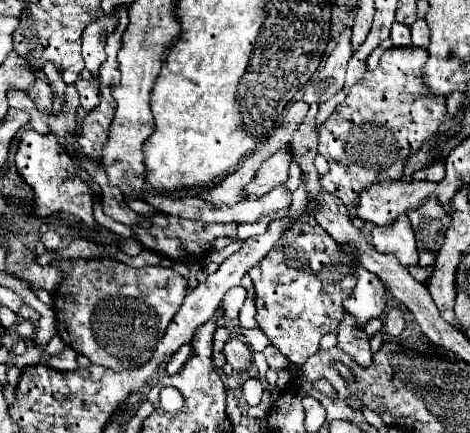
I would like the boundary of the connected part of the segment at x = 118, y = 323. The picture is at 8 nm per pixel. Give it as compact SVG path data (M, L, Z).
M110 257L54 263L64 273L60 287L52 293L58 335L76 353L112 371L146 363L186 297L184 277L162 265L134 269Z

